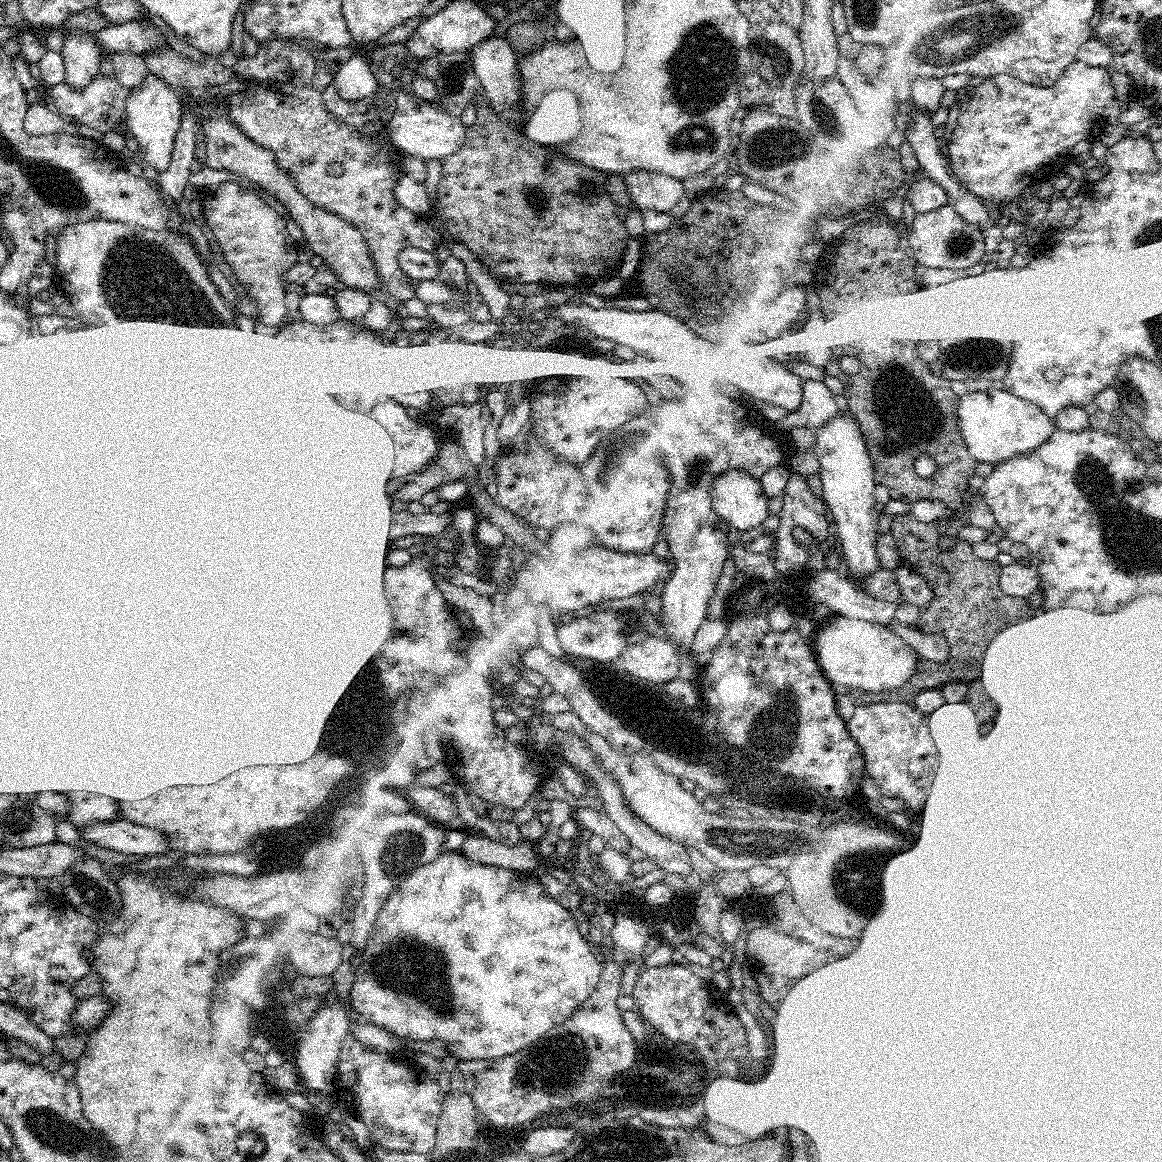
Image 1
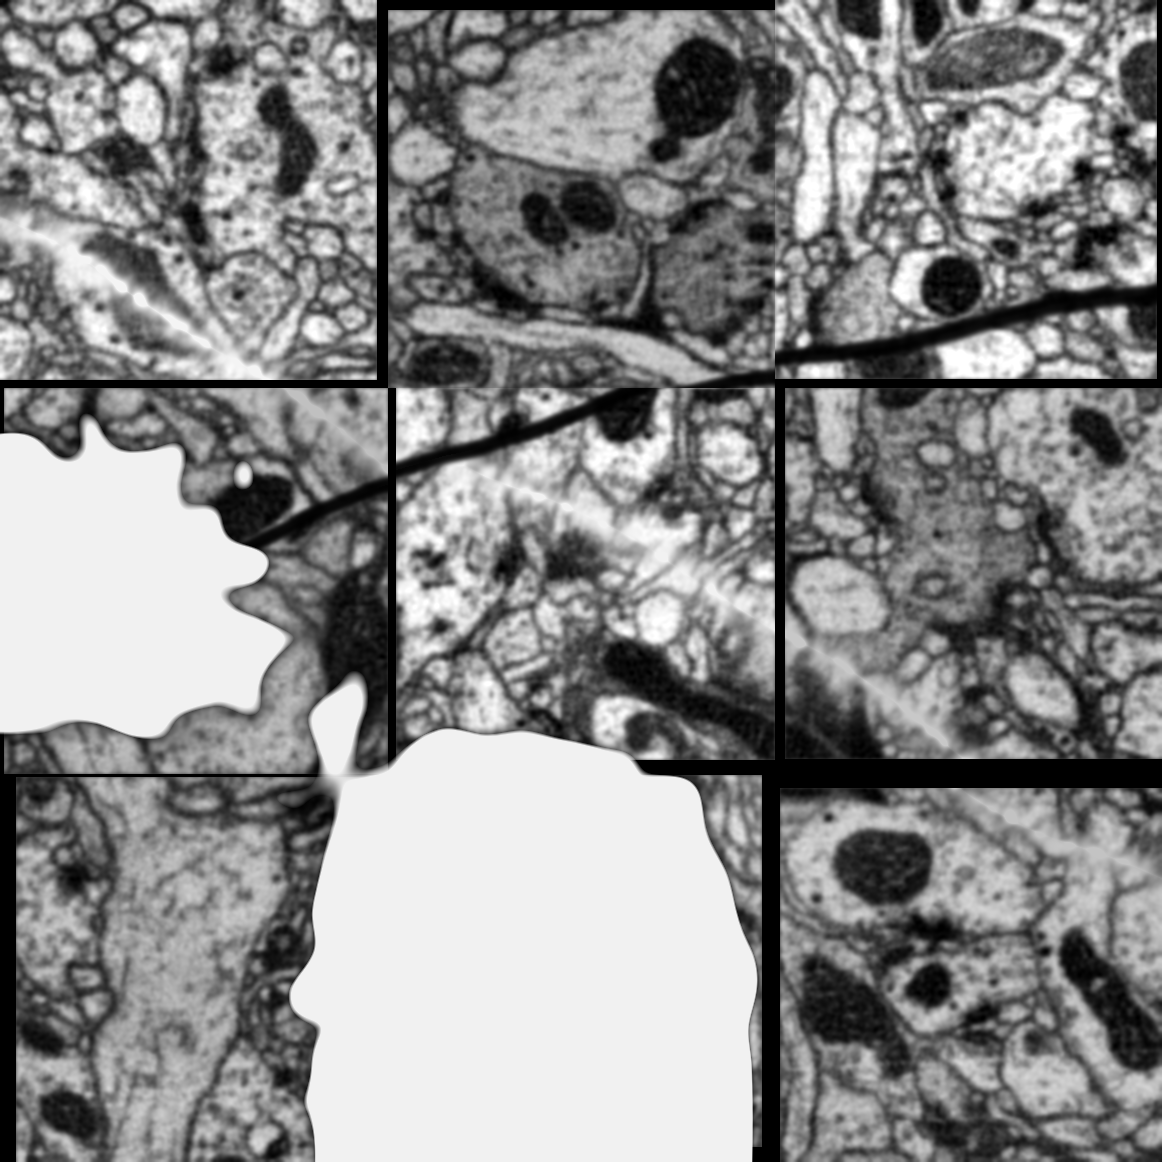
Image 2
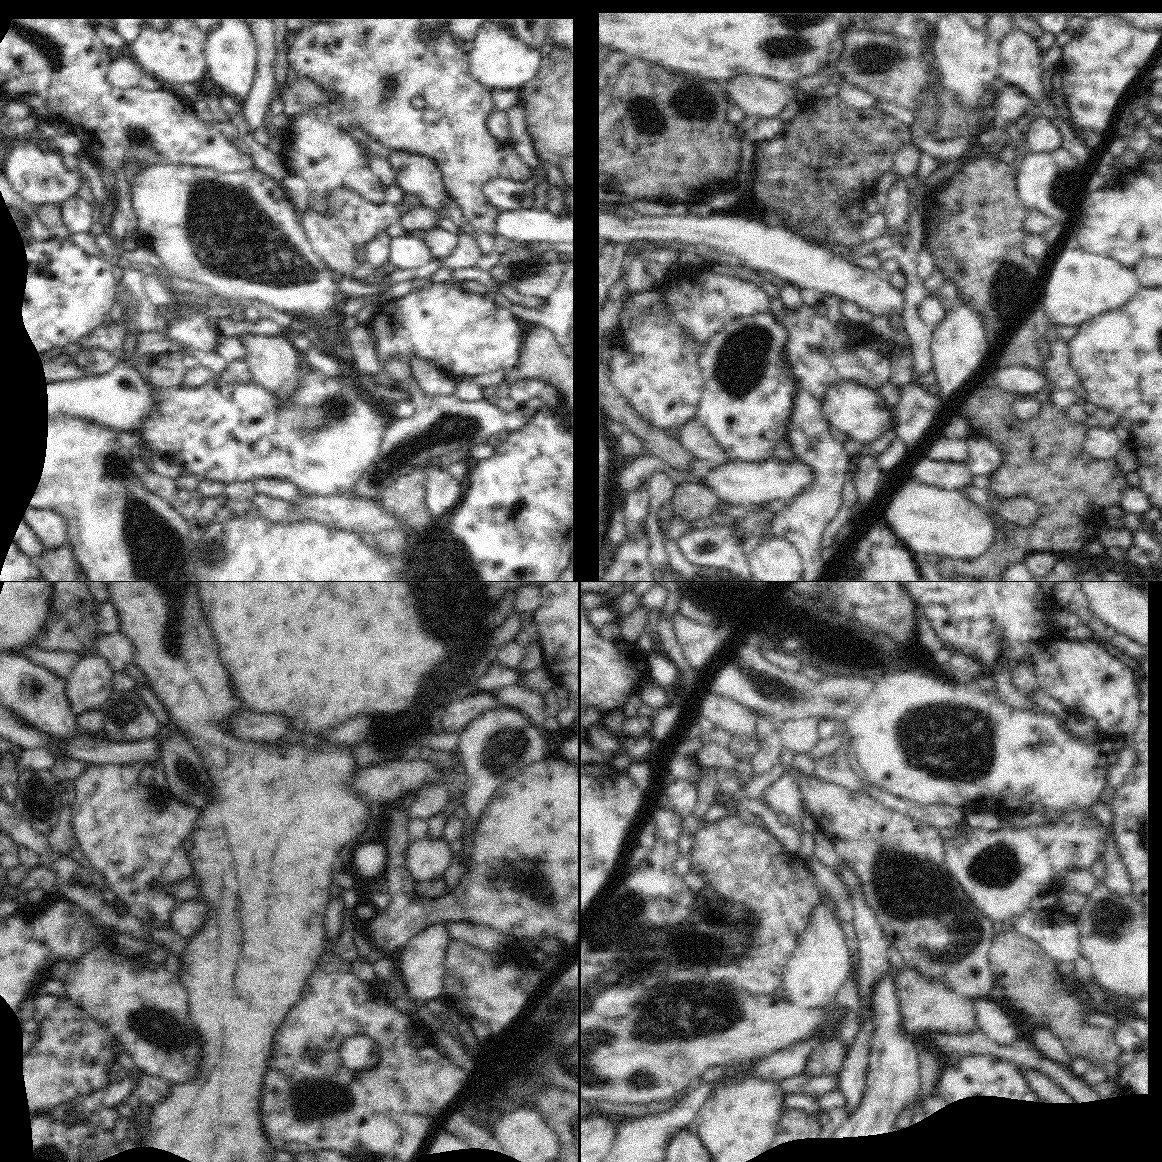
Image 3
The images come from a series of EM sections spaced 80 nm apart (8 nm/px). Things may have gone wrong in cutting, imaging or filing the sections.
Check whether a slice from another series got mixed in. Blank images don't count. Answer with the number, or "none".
none

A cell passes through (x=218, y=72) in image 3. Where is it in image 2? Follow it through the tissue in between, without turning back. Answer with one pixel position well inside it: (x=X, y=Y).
(x=141, y=108)

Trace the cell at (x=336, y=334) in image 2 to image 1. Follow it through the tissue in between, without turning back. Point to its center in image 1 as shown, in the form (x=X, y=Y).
(x=319, y=308)

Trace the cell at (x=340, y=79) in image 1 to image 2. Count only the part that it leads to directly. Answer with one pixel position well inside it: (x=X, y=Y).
(x=345, y=64)

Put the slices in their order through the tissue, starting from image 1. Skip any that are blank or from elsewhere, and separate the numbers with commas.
1, 3, 2

